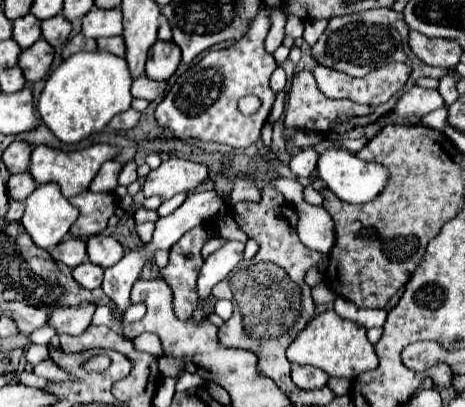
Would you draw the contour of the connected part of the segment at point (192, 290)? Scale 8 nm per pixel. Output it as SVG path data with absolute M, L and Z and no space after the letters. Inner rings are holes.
M204 225L190 229L180 241L170 249L170 261L160 269L160 277L172 289L172 307L178 319L190 319L198 295L196 295L196 277L204 263L200 249L210 239L210 233Z

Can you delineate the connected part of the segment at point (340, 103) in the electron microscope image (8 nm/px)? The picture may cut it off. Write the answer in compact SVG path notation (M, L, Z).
M296 73L294 79L292 79L292 87L288 91L288 101L286 101L286 111L284 111L284 125L286 127L292 127L296 131L316 131L316 133L322 133L324 129L328 129L330 125L334 123L340 123L340 121L350 121L350 119L366 119L370 117L370 121L376 121L380 115L388 113L392 107L394 107L396 99L390 99L388 103L384 105L378 105L376 109L372 107L366 107L366 105L358 105L354 101L348 101L348 99L328 99L317 88L314 77L310 77L310 73Z

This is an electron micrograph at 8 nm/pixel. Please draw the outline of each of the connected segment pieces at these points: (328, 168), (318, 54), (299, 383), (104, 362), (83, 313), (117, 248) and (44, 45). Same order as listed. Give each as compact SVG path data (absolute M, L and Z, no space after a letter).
M328 147L326 151L320 153L318 159L318 171L320 171L320 179L324 179L326 187L340 197L346 203L368 203L372 201L378 193L382 193L382 189L388 183L388 169L382 163L374 163L374 161L364 161L358 155L340 149L340 147Z
M368 9L364 13L354 13L354 15L348 15L348 17L332 17L328 21L326 31L322 33L322 37L312 47L312 57L320 65L348 73L352 77L364 77L372 69L378 69L386 63L392 63L392 59L410 63L412 75L410 75L404 91L408 91L416 83L418 77L442 79L444 75L448 75L448 69L430 67L424 61L420 61L416 55L412 55L410 49L404 43L406 37L402 37L400 33L408 33L408 25L404 21L404 15L396 13L394 9Z
M294 365L292 367L292 381L298 389L320 389L326 385L328 381L328 375L320 369L314 369L314 367L300 367L300 365Z
M97 354L91 357L84 365L84 368L89 371L104 371L111 363L107 355Z
M80 305L76 309L58 307L50 311L48 325L56 329L58 335L80 335L90 325L90 319L94 315L94 305Z
M92 235L92 239L88 239L88 259L94 265L100 267L112 267L114 263L118 263L122 259L124 251L122 245L110 237L110 235Z
M38 39L32 47L28 47L20 53L18 67L22 69L26 81L34 83L48 75L52 59L54 59L54 49L48 45L48 41Z

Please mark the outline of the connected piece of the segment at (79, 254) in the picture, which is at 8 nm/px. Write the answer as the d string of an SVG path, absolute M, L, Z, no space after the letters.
M66 239L66 241L62 241L62 243L58 243L52 251L50 251L50 255L56 259L56 261L60 261L60 263L64 263L64 265L68 265L70 269L74 269L76 265L80 265L82 261L86 261L86 243L82 241L82 239Z

